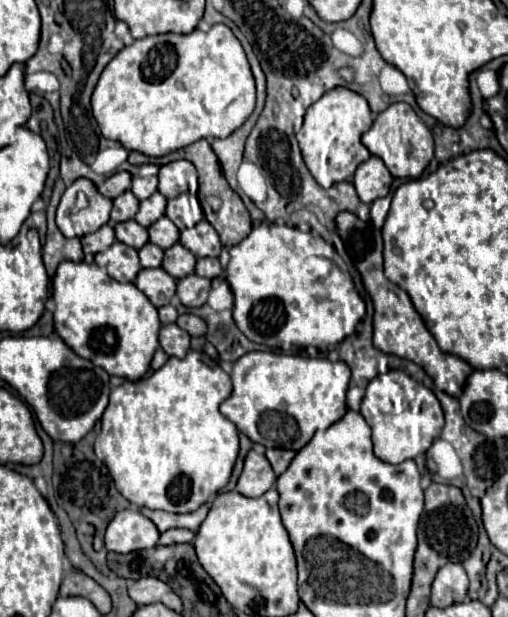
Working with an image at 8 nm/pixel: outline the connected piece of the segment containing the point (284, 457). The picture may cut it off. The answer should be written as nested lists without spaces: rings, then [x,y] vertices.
[[[270,448],[270,450],[266,450],[266,458],[268,458],[272,470],[276,472],[276,476],[286,470],[286,466],[294,458],[294,454],[296,454],[294,450],[284,450],[284,448]]]

